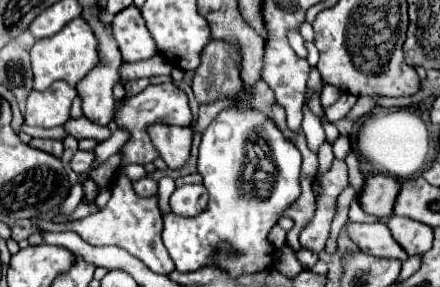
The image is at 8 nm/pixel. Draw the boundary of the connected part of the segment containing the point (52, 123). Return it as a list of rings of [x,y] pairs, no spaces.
[[[61,80],[53,82],[53,86],[43,92],[33,90],[27,98],[25,124],[41,126],[41,128],[63,126],[69,120],[71,102],[75,96],[77,96],[77,90]]]

